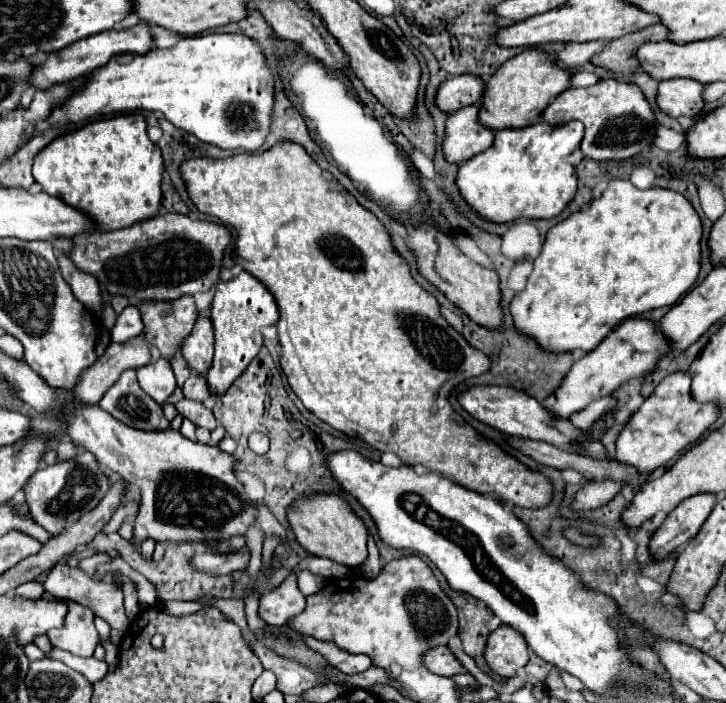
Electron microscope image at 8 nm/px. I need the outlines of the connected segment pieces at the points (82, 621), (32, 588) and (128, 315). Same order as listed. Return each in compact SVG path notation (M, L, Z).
M68 599L66 603L68 603L68 613L64 625L48 631L46 635L50 643L58 649L70 651L72 655L78 657L92 657L100 641L98 631L94 627L94 613L76 601Z
M35 580L20 585L19 587L17 587L15 591L17 596L29 599L37 599L42 596L43 592L44 592L43 585Z
M128 305L116 319L114 327L112 327L112 341L116 343L126 343L134 337L138 337L142 333L142 319L140 319L140 313L138 313L138 307L134 305Z

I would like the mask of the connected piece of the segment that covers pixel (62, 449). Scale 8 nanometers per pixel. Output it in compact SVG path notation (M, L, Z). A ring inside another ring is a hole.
M65 439L61 441L57 449L58 460L65 461L73 459L76 456L76 452L77 452L76 445L71 440Z

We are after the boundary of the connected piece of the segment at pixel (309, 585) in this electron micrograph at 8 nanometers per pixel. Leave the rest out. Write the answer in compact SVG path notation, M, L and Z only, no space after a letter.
M304 569L304 571L296 571L296 583L298 583L298 589L308 597L308 595L320 591L324 587L326 579Z

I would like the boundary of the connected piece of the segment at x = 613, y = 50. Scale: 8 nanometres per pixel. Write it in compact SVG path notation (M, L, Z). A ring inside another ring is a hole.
M662 23L640 29L632 35L624 35L620 39L614 39L600 55L592 57L592 63L608 67L614 73L622 73L622 71L640 71L642 65L636 57L636 51L640 45L650 43L650 41L666 41L670 35L668 27L664 27Z

